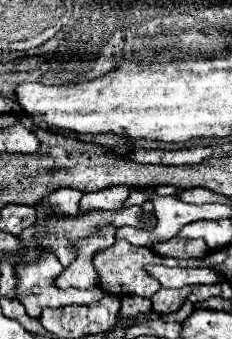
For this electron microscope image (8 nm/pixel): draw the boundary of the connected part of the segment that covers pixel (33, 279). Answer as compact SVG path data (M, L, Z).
M53 254L41 256L41 260L37 264L31 266L17 266L17 276L19 276L19 284L17 284L17 300L25 306L27 314L33 318L39 318L43 308L58 308L65 304L91 304L97 302L105 296L105 292L101 292L101 288L91 288L91 290L57 290L53 288L53 278L59 276L63 270L61 264L57 264L57 258Z

